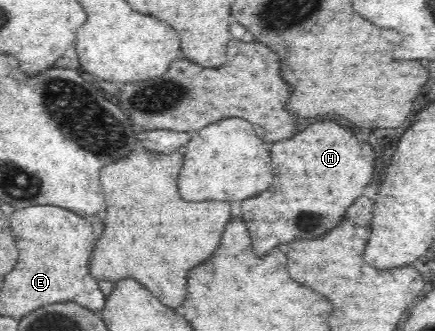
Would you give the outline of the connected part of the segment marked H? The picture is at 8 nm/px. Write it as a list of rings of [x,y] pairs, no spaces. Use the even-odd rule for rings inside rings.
[[[337,121],[313,123],[291,139],[275,143],[271,159],[279,171],[271,187],[243,201],[243,219],[251,231],[253,253],[259,257],[281,243],[321,237],[337,227],[347,207],[361,197],[361,191],[369,185],[375,167],[373,147],[361,143]]]

